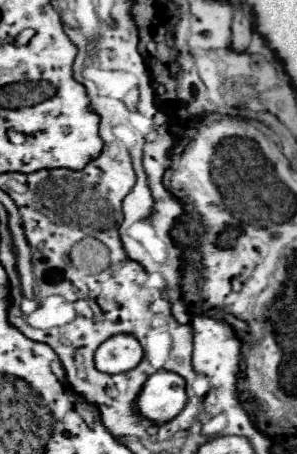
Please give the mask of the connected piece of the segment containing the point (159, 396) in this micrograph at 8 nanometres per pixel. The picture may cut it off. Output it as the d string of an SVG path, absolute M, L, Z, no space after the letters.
M157 371L137 395L137 411L147 421L161 425L171 421L187 403L185 381L177 373Z

